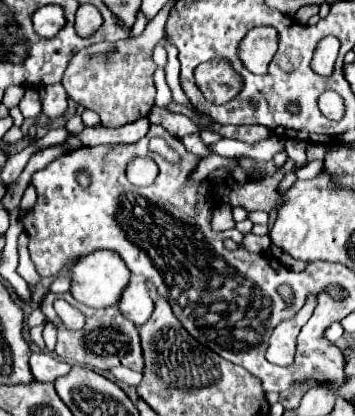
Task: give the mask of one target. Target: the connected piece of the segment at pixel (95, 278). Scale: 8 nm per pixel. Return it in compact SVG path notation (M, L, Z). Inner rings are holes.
M96 250L96 252L84 256L80 262L76 262L72 266L70 278L72 278L70 292L78 302L88 304L92 308L108 308L108 306L118 304L120 292L128 284L130 270L126 268L126 264L122 262L122 258L116 252L112 252L112 250Z

